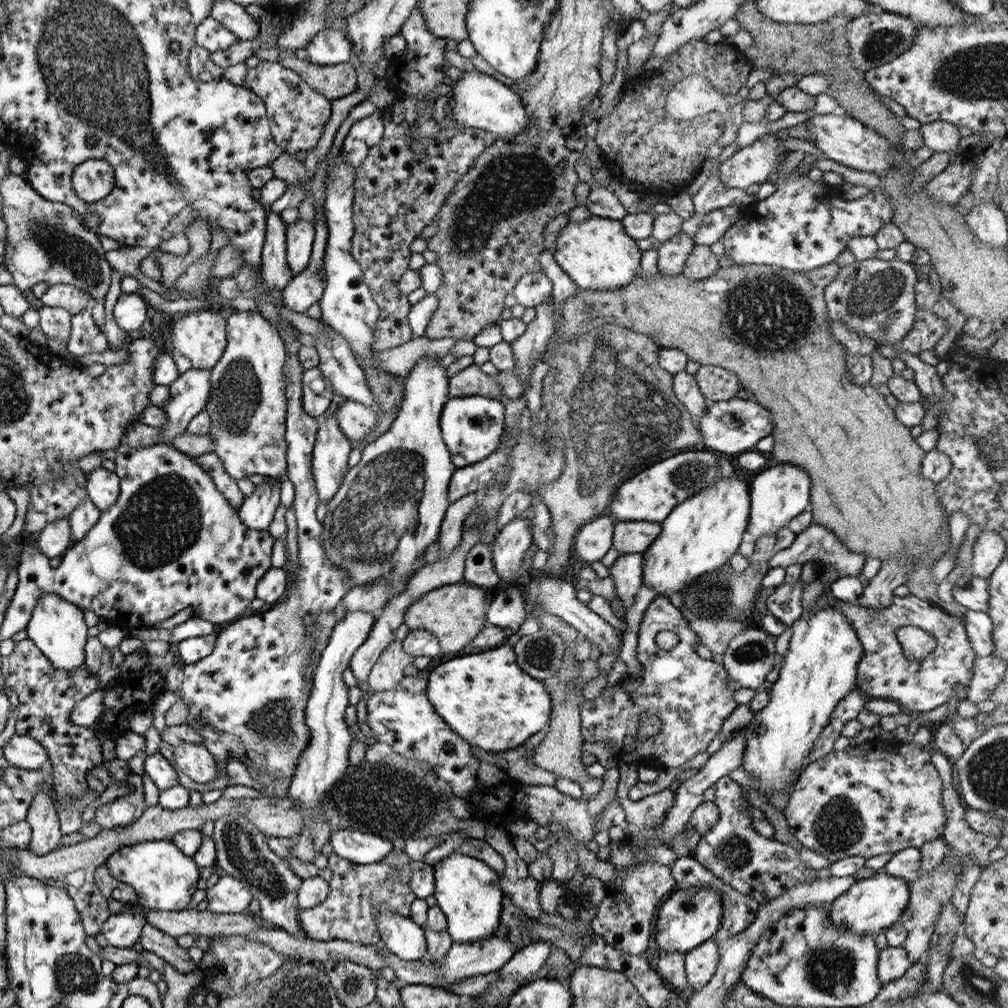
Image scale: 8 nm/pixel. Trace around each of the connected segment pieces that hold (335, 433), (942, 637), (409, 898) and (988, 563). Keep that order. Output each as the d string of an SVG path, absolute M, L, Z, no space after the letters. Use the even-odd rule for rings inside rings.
M335 410L324 418L325 422L317 428L315 432L315 442L311 450L311 475L314 481L314 487L317 492L318 500L321 504L327 504L325 500L331 500L337 488L341 487L347 467L347 454L352 448L349 440L339 430L337 426L337 416Z
M825 590L817 596L815 602L823 599L839 609L853 627L853 632L857 633L857 640L861 643L861 658L856 666L855 685L867 698L887 699L902 710L917 715L946 704L953 696L956 698L955 686L967 687L970 684L973 658L977 656L969 644L963 618L949 615L936 604L911 594L903 597L892 595L889 606L879 608L881 612L859 604L832 600L832 596ZM904 626L916 626L929 632L935 640L935 648L917 661L907 659L896 639L897 630Z
M402 850L389 851L389 854L378 863L358 865L330 852L326 856L327 867L331 870L331 878L327 881L329 893L319 904L300 909L297 913L299 928L307 938L315 940L347 940L347 942L360 942L361 944L383 944L377 933L375 914L379 910L389 910L399 916L409 916L409 906L415 900L415 895L409 889L411 878L411 859ZM397 869L399 878L391 878L389 871Z
M983 531L972 545L969 572L975 577L987 579L1001 562L1007 548L997 531Z

